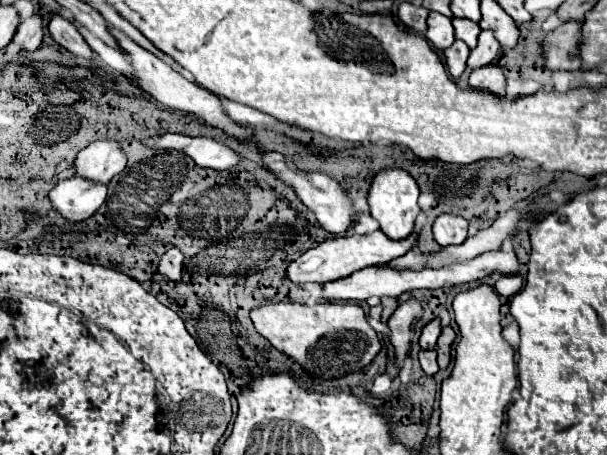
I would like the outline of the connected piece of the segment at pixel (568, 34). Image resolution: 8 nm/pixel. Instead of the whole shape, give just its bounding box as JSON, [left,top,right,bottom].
[541,23,581,71]

